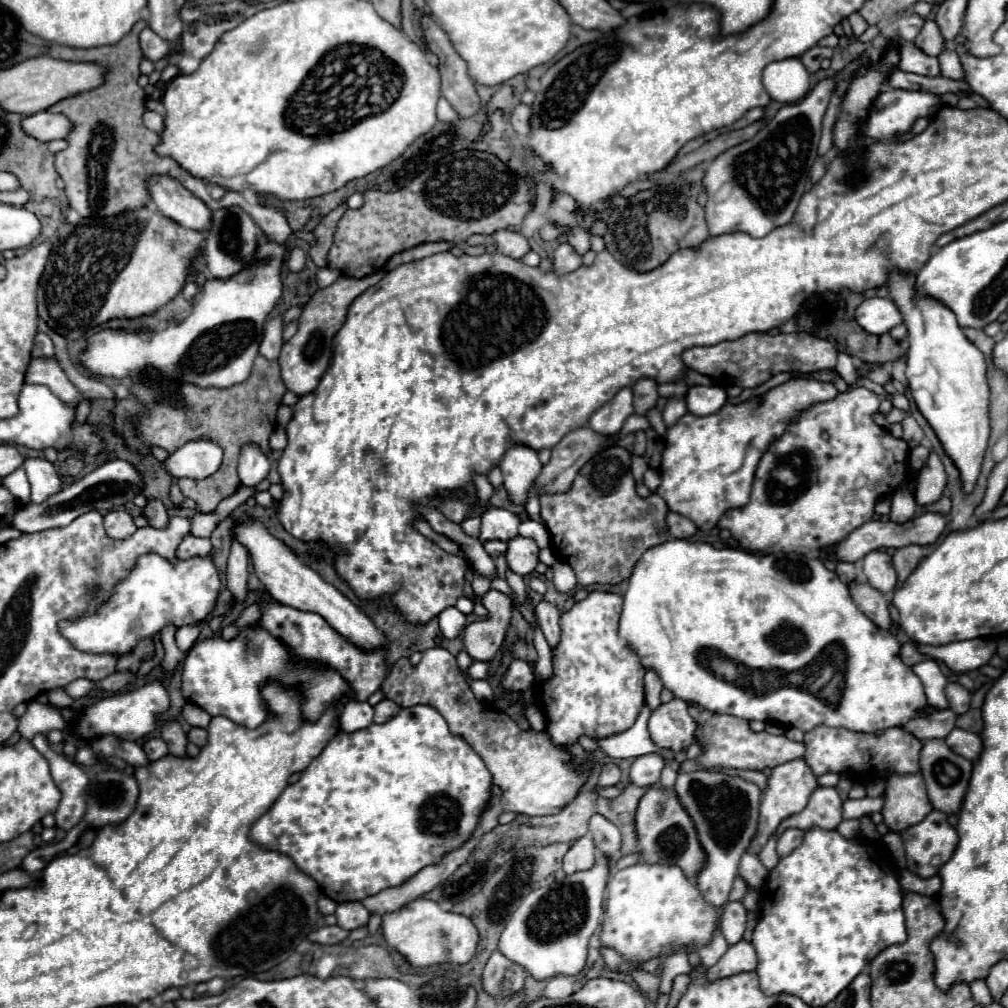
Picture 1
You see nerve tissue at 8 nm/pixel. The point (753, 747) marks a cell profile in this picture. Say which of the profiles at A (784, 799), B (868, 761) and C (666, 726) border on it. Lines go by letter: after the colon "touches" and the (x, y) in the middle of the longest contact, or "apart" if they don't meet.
A: touches (786, 761)
B: touches (805, 748)
C: touches (695, 731)

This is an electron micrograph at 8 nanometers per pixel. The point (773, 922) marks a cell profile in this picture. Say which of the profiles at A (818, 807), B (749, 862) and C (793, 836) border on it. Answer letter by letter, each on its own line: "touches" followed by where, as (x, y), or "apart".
A: touches (821, 828)
B: touches (765, 881)
C: touches (796, 848)

